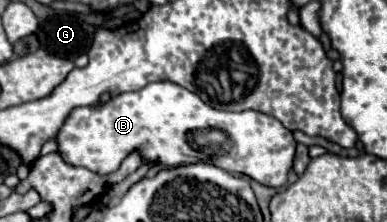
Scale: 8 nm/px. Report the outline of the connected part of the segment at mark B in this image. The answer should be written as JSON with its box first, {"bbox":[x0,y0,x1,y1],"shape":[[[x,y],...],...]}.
{"bbox":[55,81,297,187],"shape":[[[153,81],[139,91],[119,93],[111,97],[107,103],[75,107],[67,115],[55,139],[59,145],[57,151],[65,163],[73,167],[85,167],[97,175],[109,175],[117,171],[129,153],[139,151],[143,163],[161,163],[165,167],[179,167],[189,163],[211,163],[231,173],[243,173],[267,187],[283,187],[287,183],[287,175],[293,167],[293,157],[297,147],[293,133],[287,127],[283,127],[275,117],[253,109],[239,111],[239,113],[215,109],[203,103],[199,95],[191,93],[189,89],[173,81]]]}

